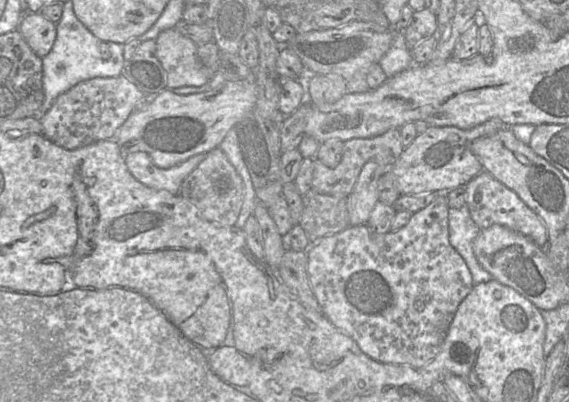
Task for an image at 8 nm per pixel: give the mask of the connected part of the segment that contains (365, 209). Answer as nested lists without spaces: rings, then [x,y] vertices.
[[[368,161],[362,168],[352,192],[347,197],[350,225],[365,225],[379,202],[378,183],[382,169],[375,161]]]

